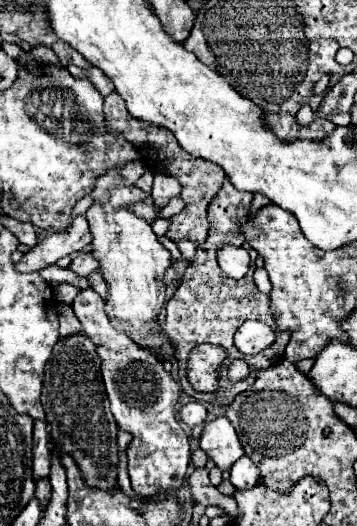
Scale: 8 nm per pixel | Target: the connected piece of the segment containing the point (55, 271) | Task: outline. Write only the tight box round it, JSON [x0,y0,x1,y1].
[40,266,88,290]

